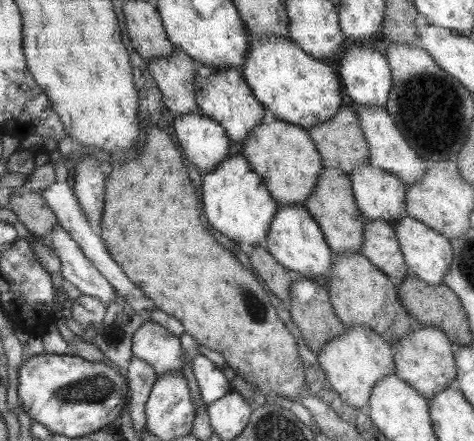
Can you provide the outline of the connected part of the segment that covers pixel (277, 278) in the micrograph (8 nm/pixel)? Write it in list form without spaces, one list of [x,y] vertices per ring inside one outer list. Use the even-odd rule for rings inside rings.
[[[263,245],[248,248],[250,263],[266,283],[266,287],[287,305],[292,282],[295,281],[293,271],[280,264]]]

